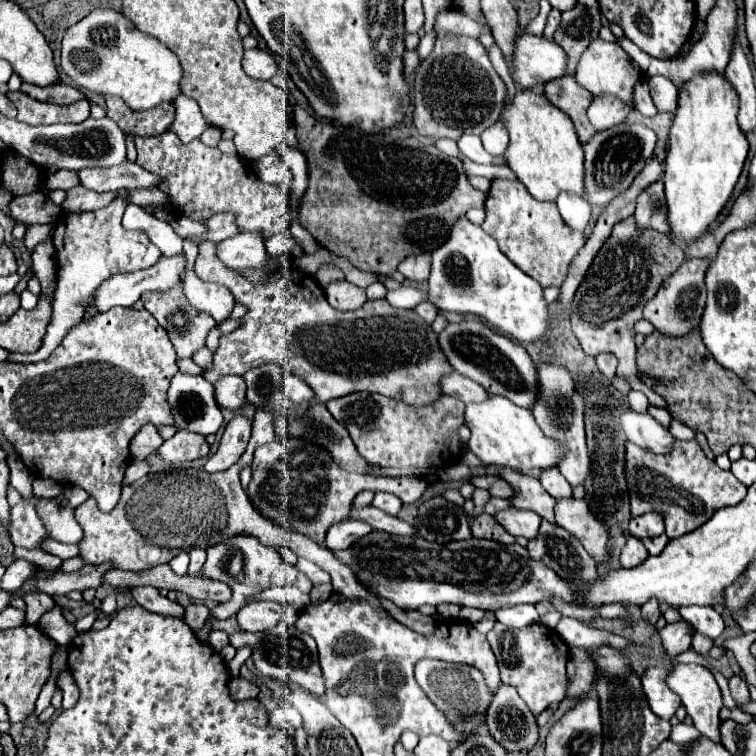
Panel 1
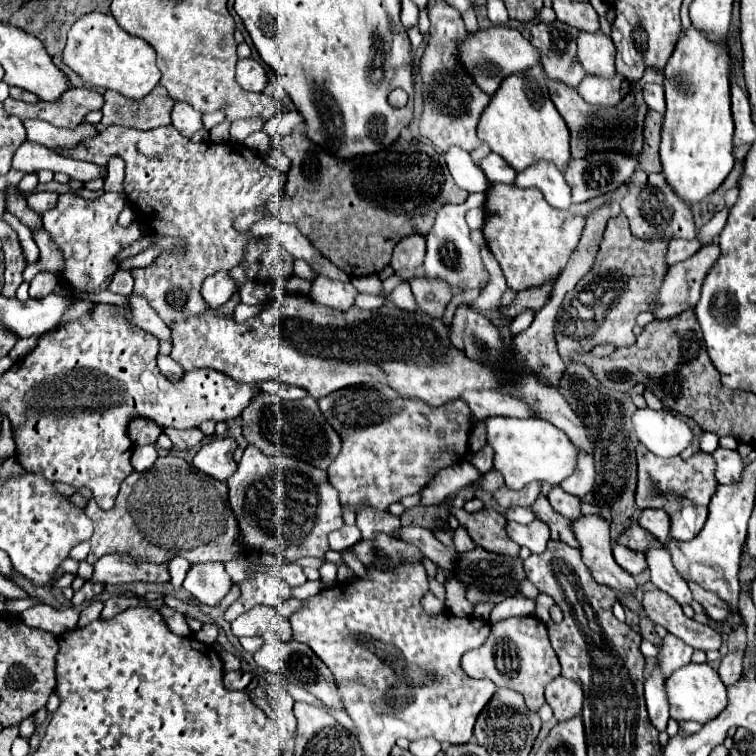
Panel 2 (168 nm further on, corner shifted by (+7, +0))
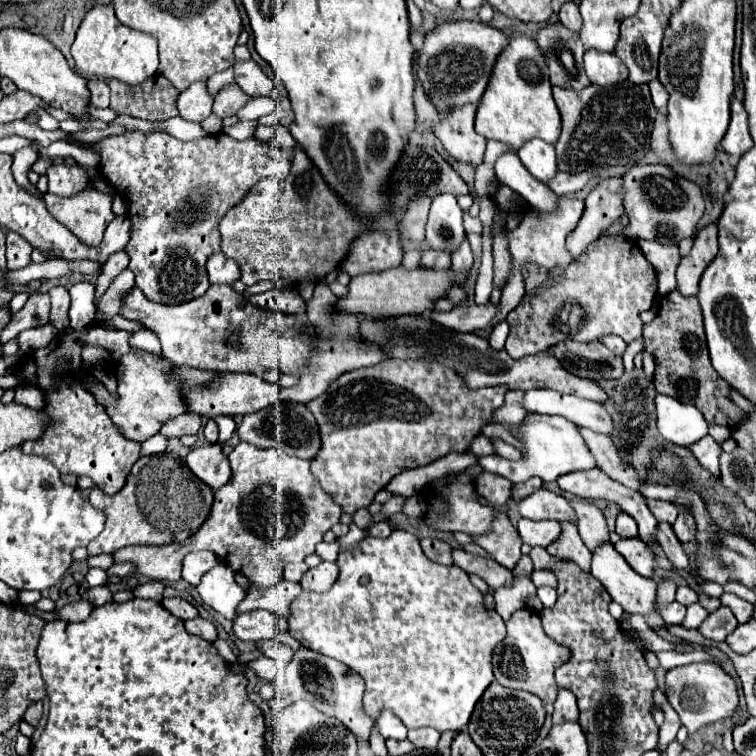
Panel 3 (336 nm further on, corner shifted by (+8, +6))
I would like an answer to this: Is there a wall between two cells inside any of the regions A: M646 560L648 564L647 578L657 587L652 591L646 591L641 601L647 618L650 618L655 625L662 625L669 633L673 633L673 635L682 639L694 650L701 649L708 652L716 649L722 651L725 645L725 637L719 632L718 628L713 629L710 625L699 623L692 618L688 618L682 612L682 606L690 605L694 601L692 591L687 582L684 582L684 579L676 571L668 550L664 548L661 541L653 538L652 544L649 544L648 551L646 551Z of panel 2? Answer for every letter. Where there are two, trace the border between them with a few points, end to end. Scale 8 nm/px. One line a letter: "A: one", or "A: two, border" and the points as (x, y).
A: two, border (657, 588), (669, 594), (681, 606)

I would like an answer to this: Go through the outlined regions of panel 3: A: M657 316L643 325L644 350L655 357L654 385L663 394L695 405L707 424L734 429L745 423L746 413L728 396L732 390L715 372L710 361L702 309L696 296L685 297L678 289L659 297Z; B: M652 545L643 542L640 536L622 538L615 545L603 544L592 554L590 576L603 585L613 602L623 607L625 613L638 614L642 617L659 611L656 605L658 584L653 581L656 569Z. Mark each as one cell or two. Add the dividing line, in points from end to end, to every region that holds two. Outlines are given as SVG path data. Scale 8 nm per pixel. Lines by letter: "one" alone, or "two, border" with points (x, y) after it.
A: one
B: two, border (614, 545), (613, 547), (636, 572), (651, 578)

